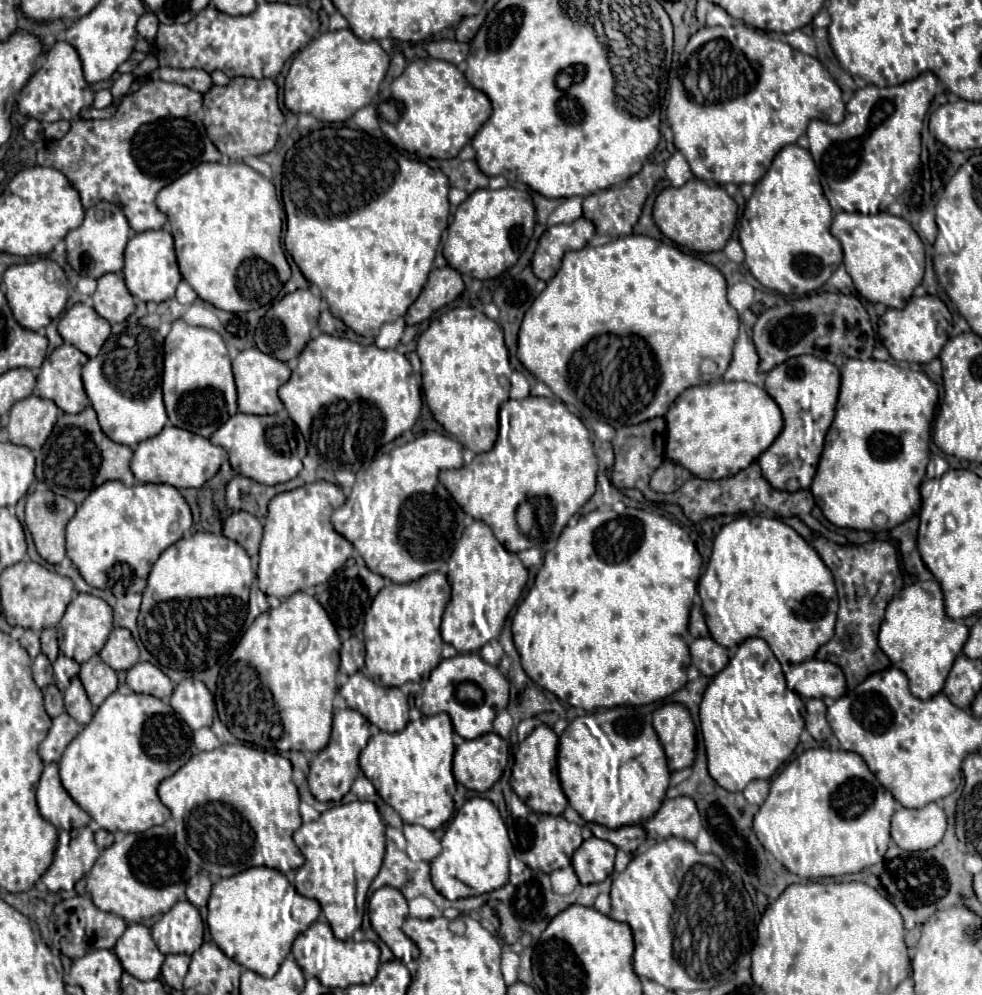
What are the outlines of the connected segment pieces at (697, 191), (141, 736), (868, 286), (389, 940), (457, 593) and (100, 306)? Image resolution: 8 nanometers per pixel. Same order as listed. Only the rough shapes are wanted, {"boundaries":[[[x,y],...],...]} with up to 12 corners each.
{"boundaries":[[[688,180],[654,202],[666,238],[718,252],[738,206],[722,186]],[[114,692],[60,760],[72,800],[108,832],[170,810],[158,784],[192,732],[170,704]],[[838,212],[832,234],[860,296],[904,308],[924,244],[904,218]],[[390,886],[368,902],[372,928],[398,960],[419,956],[402,932],[408,902]],[[484,522],[448,566],[442,638],[476,652],[500,636],[528,570]],[[104,274],[92,294],[94,310],[110,324],[134,312],[120,274]]]}

